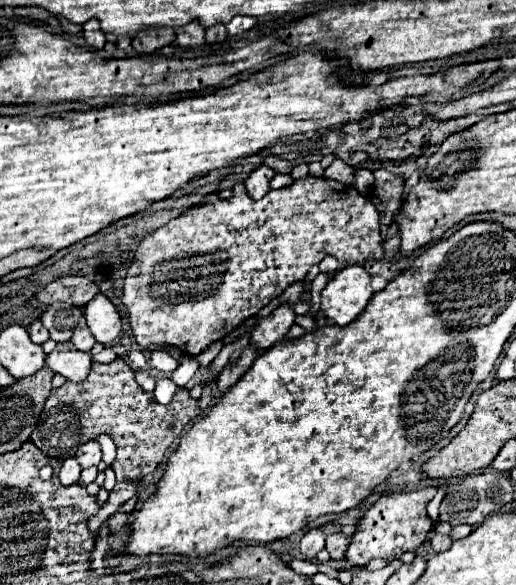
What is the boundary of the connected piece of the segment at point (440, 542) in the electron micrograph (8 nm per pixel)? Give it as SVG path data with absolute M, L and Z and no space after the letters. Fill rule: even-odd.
M435 534L433 540L431 540L431 546L433 546L435 552L445 552L445 550L451 548L451 544L453 544L453 540L445 534Z

